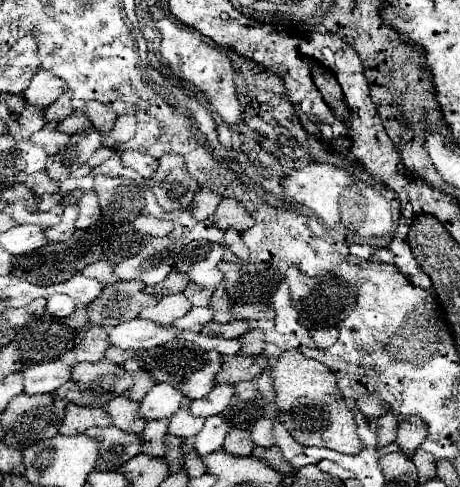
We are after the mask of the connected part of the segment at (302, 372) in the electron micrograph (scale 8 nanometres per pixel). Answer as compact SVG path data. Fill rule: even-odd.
M286 350L272 366L270 382L276 394L276 416L284 426L288 426L288 432L292 432L298 444L326 446L342 454L358 454L362 450L362 442L356 436L354 412L346 406L328 366L318 360L306 358L296 350Z

